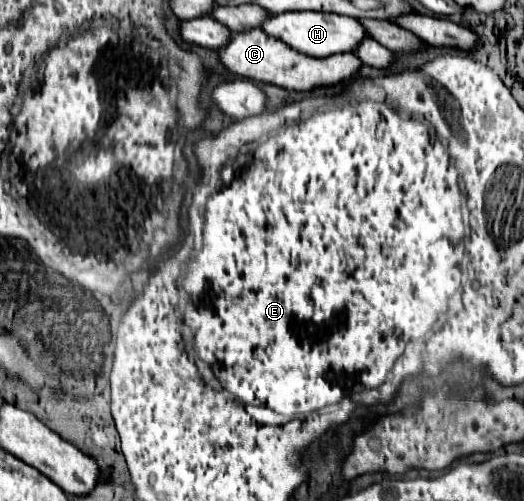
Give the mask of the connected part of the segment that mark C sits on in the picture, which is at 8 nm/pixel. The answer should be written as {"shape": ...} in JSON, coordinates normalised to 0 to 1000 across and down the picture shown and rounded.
{"shape":[[[498,58],[445,66],[437,74],[437,86],[414,98],[414,110],[422,130],[437,146],[448,146],[494,166],[517,166],[540,178],[559,178],[559,182],[590,182],[613,170],[639,170],[655,158],[666,158],[689,134],[689,122],[670,106],[643,106],[616,118],[586,114],[578,106],[559,102],[555,94],[548,94],[540,82],[525,74],[510,74]]]}

